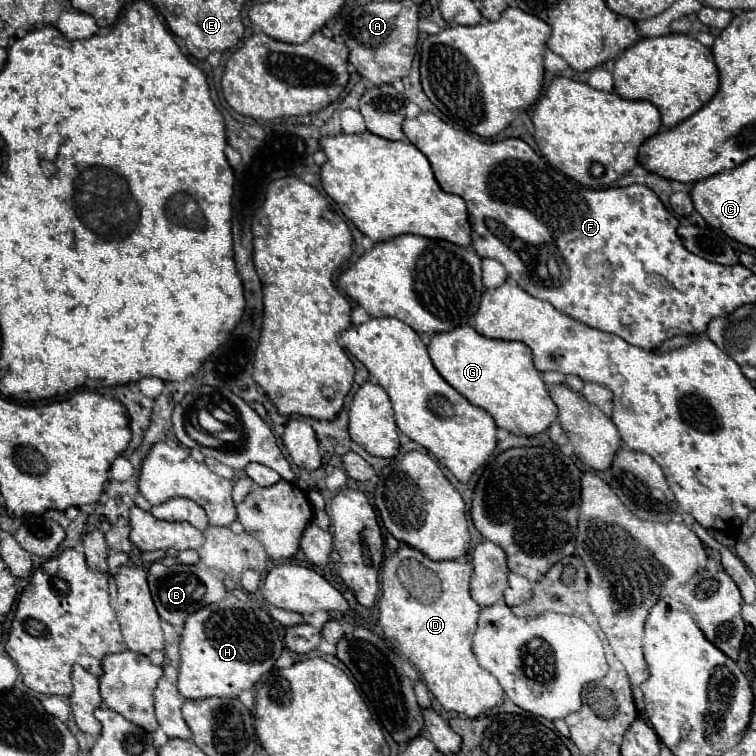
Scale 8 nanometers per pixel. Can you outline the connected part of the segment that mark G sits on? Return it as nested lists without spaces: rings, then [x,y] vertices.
[[[470,326],[434,334],[428,352],[440,376],[456,388],[470,404],[486,410],[498,428],[514,436],[532,436],[548,430],[558,418],[558,408],[548,396],[540,372],[532,364],[532,350],[522,342],[492,340]]]

